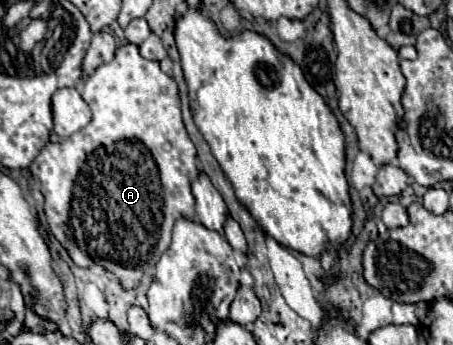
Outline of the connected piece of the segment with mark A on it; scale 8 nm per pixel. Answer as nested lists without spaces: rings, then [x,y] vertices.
[[[126,43],[118,47],[114,59],[100,65],[84,81],[80,93],[92,109],[92,121],[78,133],[58,143],[48,143],[28,171],[40,183],[46,199],[44,215],[50,233],[68,251],[70,259],[78,267],[102,265],[130,291],[140,285],[144,273],[170,247],[174,223],[196,217],[192,183],[202,173],[196,163],[196,147],[182,123],[176,81],[160,69],[158,61],[144,59],[138,45]]]

